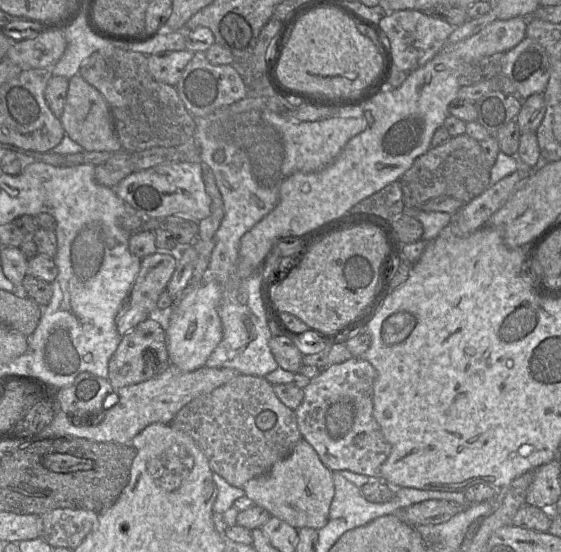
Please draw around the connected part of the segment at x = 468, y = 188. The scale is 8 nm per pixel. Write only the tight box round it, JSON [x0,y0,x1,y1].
[399,134,490,210]

